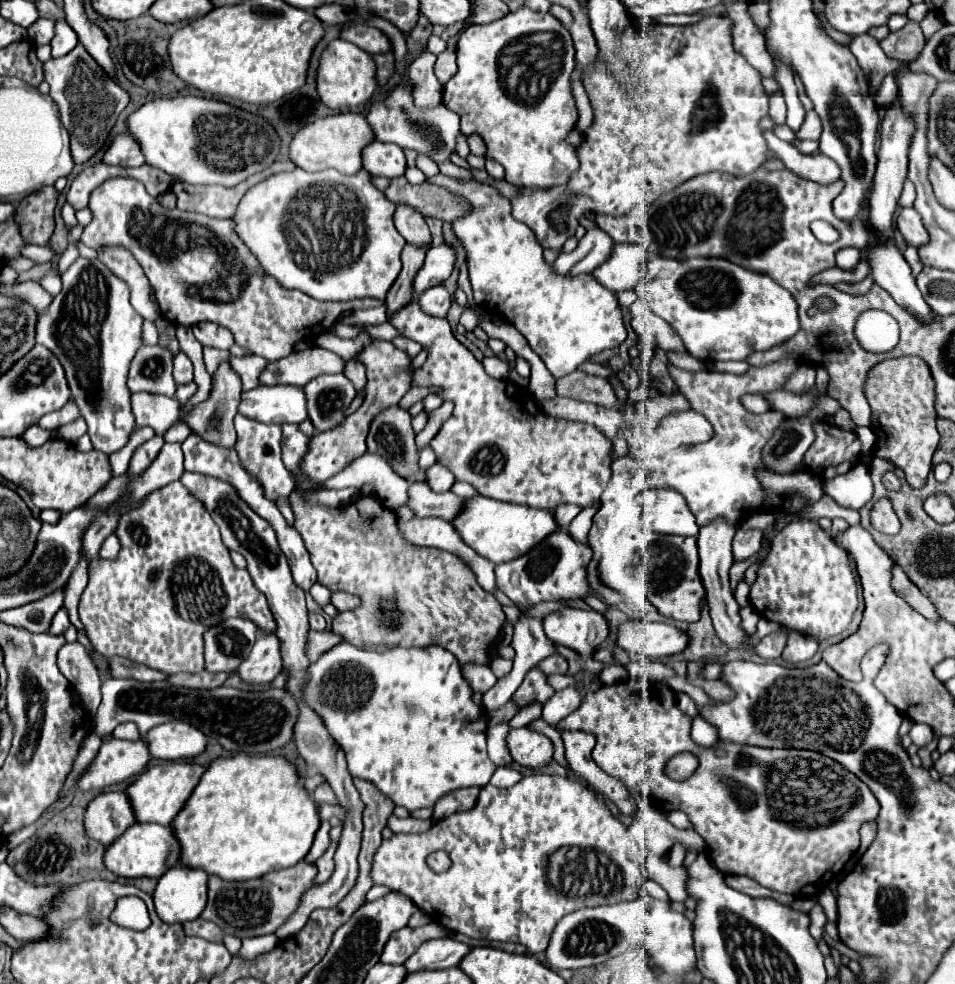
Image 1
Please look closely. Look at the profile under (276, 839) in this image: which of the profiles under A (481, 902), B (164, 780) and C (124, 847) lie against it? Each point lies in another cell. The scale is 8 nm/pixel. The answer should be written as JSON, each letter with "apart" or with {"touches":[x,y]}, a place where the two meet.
{"A":"apart","B":{"touches":[188,797]},"C":{"touches":[178,843]}}

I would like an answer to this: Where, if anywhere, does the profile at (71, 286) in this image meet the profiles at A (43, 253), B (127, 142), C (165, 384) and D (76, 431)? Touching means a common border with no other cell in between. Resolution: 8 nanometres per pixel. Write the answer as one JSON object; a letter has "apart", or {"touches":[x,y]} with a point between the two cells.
{"A":"apart","B":"apart","C":{"touches":[127,371]},"D":{"touches":[85,422]}}

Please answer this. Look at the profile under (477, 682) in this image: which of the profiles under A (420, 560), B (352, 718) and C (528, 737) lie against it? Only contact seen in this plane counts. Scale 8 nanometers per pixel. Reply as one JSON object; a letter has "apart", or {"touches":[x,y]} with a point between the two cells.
{"A":{"touches":[476,664]},"B":{"touches":[466,680]},"C":"apart"}

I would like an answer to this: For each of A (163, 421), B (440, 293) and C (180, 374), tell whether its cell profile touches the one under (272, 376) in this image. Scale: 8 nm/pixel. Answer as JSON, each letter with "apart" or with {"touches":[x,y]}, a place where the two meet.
{"A":"apart","B":"apart","C":"apart"}

